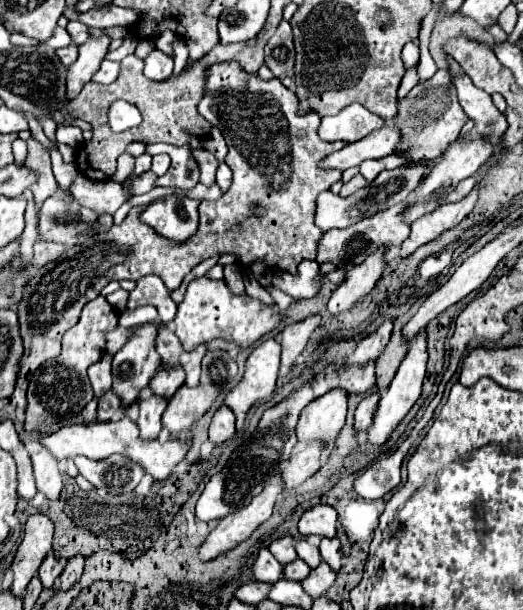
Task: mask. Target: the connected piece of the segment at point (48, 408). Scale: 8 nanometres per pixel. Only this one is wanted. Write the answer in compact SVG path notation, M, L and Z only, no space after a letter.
M99 296L97 300L87 302L83 308L81 320L77 326L67 330L63 336L63 350L55 360L43 362L37 368L37 374L29 380L29 390L27 390L27 420L25 420L25 430L39 430L41 424L51 424L51 422L71 422L75 420L83 406L93 398L93 390L87 378L87 368L93 362L99 362L105 354L105 332L115 330L119 322L119 312L107 304L107 298Z

